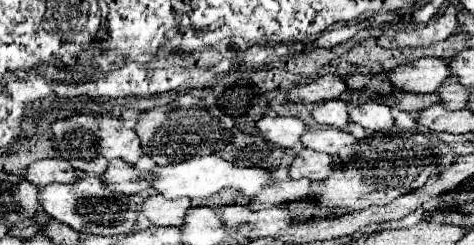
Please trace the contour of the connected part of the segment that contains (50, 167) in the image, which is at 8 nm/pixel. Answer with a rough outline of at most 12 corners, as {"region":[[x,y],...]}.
{"region":[[39,159],[23,171],[37,187],[73,183],[73,167],[63,159]]}

